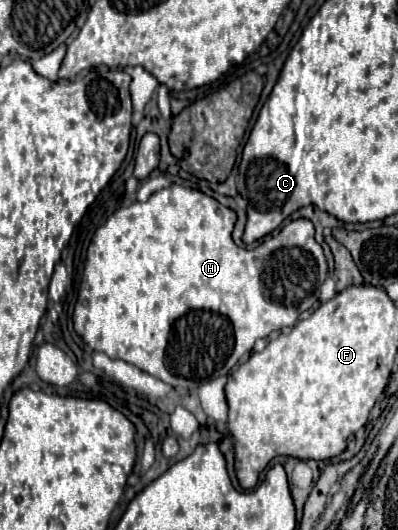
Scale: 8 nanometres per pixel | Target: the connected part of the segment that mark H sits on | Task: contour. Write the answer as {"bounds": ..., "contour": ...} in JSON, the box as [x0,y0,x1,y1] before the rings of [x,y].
{"bounds":[74,185,328,389],"contour":[[[170,185],[166,189],[156,191],[154,195],[150,195],[150,199],[146,203],[132,203],[130,207],[120,207],[102,227],[98,227],[98,231],[94,233],[90,245],[88,245],[88,253],[86,253],[86,267],[84,267],[84,275],[82,275],[82,283],[78,291],[78,301],[74,307],[74,329],[76,333],[94,349],[94,351],[102,351],[112,359],[124,359],[136,367],[140,367],[142,371],[162,379],[164,383],[172,385],[172,387],[184,387],[184,389],[196,389],[202,383],[208,383],[216,377],[228,375],[228,371],[236,365],[236,361],[246,353],[252,351],[256,339],[260,337],[268,337],[272,331],[278,331],[280,327],[292,327],[300,313],[308,311],[320,297],[320,285],[326,281],[328,277],[328,265],[326,265],[326,257],[322,247],[318,245],[318,241],[314,239],[314,225],[310,219],[294,219],[288,225],[284,225],[276,235],[266,237],[258,247],[254,249],[242,249],[232,241],[232,227],[236,221],[236,213],[224,205],[220,205],[214,197],[198,191],[198,189],[188,189],[188,187],[180,187],[180,185]]]}

